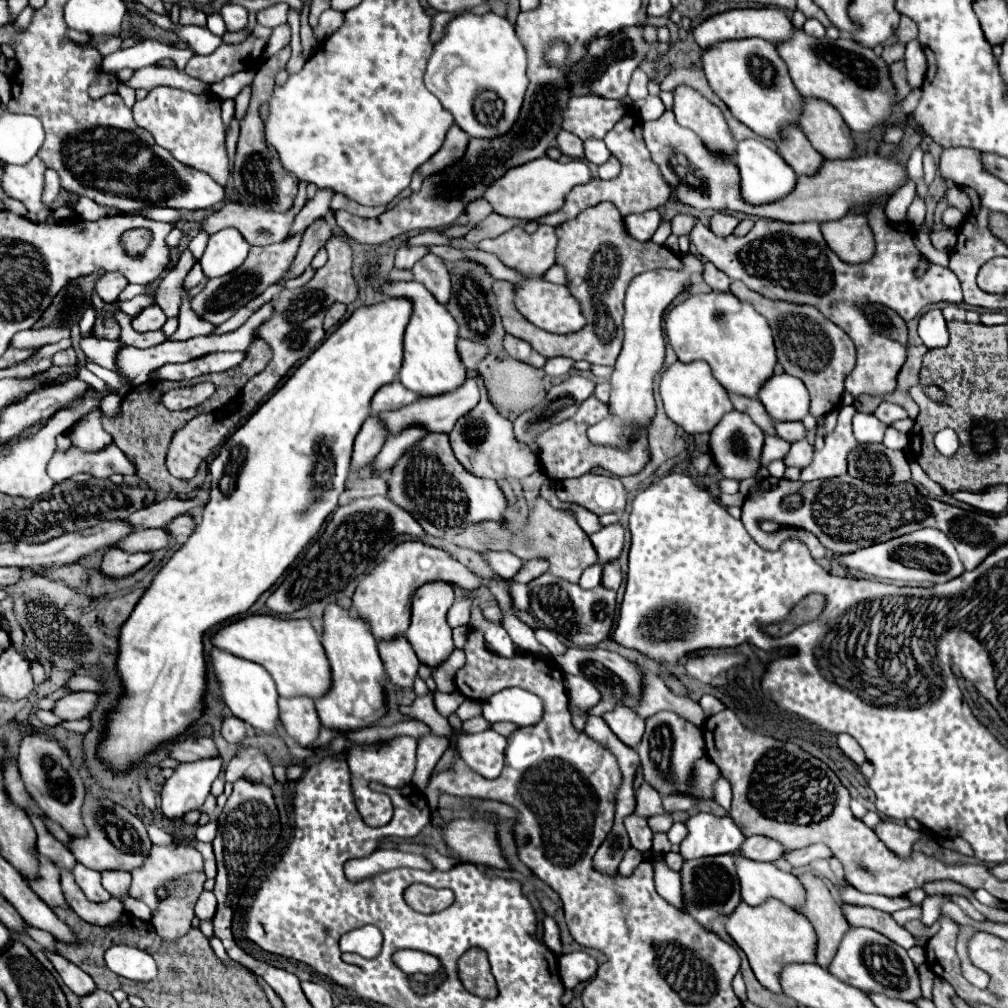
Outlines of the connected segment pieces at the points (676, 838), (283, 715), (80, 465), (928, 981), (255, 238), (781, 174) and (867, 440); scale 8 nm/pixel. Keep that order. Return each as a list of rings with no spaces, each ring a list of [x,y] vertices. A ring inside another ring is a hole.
[[[674,822],[674,826],[668,830],[668,838],[670,838],[670,842],[672,844],[680,844],[682,840],[684,840],[684,836],[686,836],[686,826],[682,824],[682,822]]]
[[[306,696],[280,698],[280,722],[288,736],[292,736],[302,748],[312,748],[318,740],[320,720],[316,716],[314,702]]]
[[[110,444],[100,452],[82,452],[72,446],[68,452],[54,452],[48,462],[48,476],[56,482],[80,472],[88,472],[96,478],[110,478],[112,474],[134,474],[134,468],[116,444]]]
[[[927,963],[920,965],[918,968],[918,974],[921,982],[922,996],[926,999],[932,999],[933,981],[936,977],[934,972],[930,970],[930,966]]]
[[[300,182],[298,186],[298,194],[296,200],[292,204],[292,208],[288,208],[288,212],[272,212],[266,208],[258,208],[256,204],[248,204],[248,202],[230,202],[226,206],[222,206],[220,210],[216,210],[212,216],[208,216],[206,220],[202,220],[202,230],[206,230],[208,234],[214,234],[218,230],[224,230],[228,226],[234,226],[250,246],[268,246],[274,242],[282,242],[288,238],[290,230],[292,230],[292,222],[296,218],[296,214],[302,210],[302,206],[306,204],[306,188]]]
[[[760,140],[738,142],[738,146],[736,146],[736,166],[740,170],[742,198],[750,206],[760,206],[760,204],[776,202],[776,200],[780,200],[784,196],[784,182],[790,182],[792,190],[796,188],[796,182],[798,182],[796,172],[784,162],[780,152],[770,148],[768,144],[760,142]]]
[[[858,412],[854,416],[854,436],[860,444],[876,444],[882,442],[884,432],[886,432],[886,424],[880,422],[874,414],[862,414]]]

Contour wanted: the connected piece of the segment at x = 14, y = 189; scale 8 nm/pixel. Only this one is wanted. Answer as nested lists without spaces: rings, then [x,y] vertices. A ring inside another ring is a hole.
[[[32,158],[24,166],[4,166],[4,176],[2,176],[2,188],[6,196],[20,200],[28,212],[36,214],[38,222],[52,222],[52,212],[48,212],[42,202],[42,186],[44,186],[44,170],[46,166],[38,160]]]

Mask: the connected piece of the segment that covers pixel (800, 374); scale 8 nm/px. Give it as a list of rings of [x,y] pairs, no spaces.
[[[732,282],[730,292],[742,302],[750,302],[756,312],[760,312],[770,322],[778,362],[790,376],[800,378],[810,392],[810,414],[814,418],[822,418],[828,412],[840,408],[844,394],[844,378],[852,372],[856,364],[856,350],[848,334],[844,334],[836,324],[822,316],[814,306],[768,300],[740,282]]]

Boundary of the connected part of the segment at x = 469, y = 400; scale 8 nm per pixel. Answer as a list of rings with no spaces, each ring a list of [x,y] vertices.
[[[472,376],[464,382],[464,386],[460,386],[456,392],[448,392],[448,394],[440,394],[440,396],[434,396],[434,398],[422,398],[422,400],[416,400],[414,404],[408,404],[404,408],[398,408],[394,412],[382,412],[380,418],[384,420],[386,428],[390,434],[398,434],[402,428],[406,428],[408,424],[420,424],[424,428],[428,428],[430,432],[442,432],[442,434],[450,434],[456,420],[464,414],[468,414],[476,404],[480,402],[480,388],[478,388],[478,378]]]

